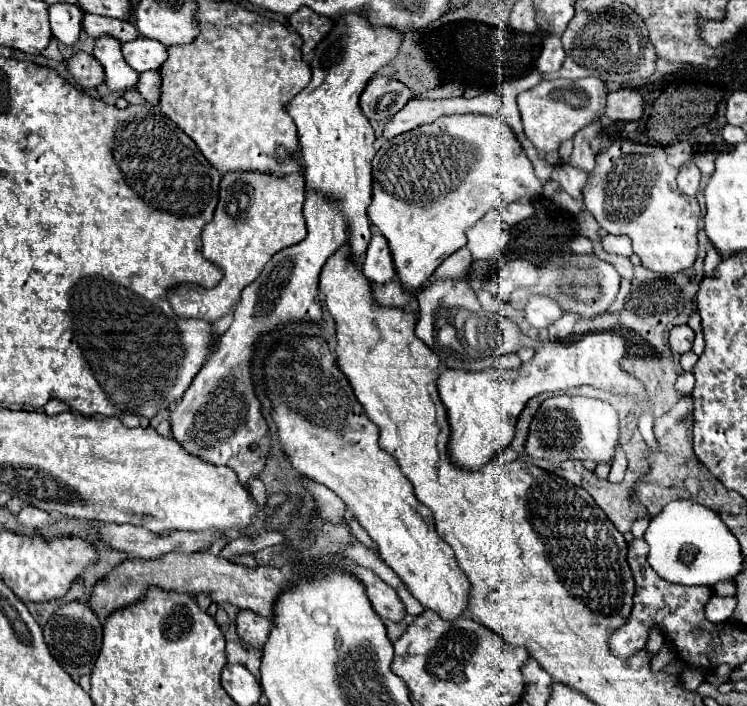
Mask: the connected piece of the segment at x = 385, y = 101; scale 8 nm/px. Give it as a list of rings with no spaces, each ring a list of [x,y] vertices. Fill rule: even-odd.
[[[374,77],[360,95],[360,109],[368,121],[394,117],[408,101],[410,89],[392,77]]]

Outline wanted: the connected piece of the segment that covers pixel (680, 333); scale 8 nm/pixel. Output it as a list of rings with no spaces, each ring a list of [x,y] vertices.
[[[678,325],[678,327],[672,327],[670,329],[670,349],[674,353],[686,353],[692,349],[692,341],[694,341],[694,331],[688,327],[688,325]]]

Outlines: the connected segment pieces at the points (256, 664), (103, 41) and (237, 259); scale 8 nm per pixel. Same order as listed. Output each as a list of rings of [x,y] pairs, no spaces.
[[[246,651],[248,653],[248,659],[246,659],[246,665],[244,665],[255,677],[256,680],[260,680],[260,664],[261,657],[255,651]]]
[[[100,37],[100,41],[96,41],[94,45],[94,57],[104,67],[108,89],[116,93],[126,93],[130,89],[136,89],[138,73],[134,69],[128,69],[120,47],[122,45],[112,41],[112,37]]]
[[[258,171],[224,173],[214,219],[202,231],[202,253],[208,261],[224,269],[224,279],[214,289],[198,285],[172,289],[172,293],[168,293],[172,309],[182,317],[196,317],[208,323],[226,315],[240,299],[242,289],[260,275],[274,253],[296,245],[306,237],[306,221],[302,215],[304,193],[304,177],[300,171],[286,177],[274,177],[272,173]]]

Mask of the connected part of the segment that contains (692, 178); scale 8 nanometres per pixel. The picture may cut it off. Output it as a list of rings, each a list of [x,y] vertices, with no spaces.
[[[686,161],[682,167],[680,167],[680,173],[676,177],[678,181],[678,187],[682,193],[694,197],[698,193],[698,185],[700,185],[700,169],[696,167],[694,161]]]

